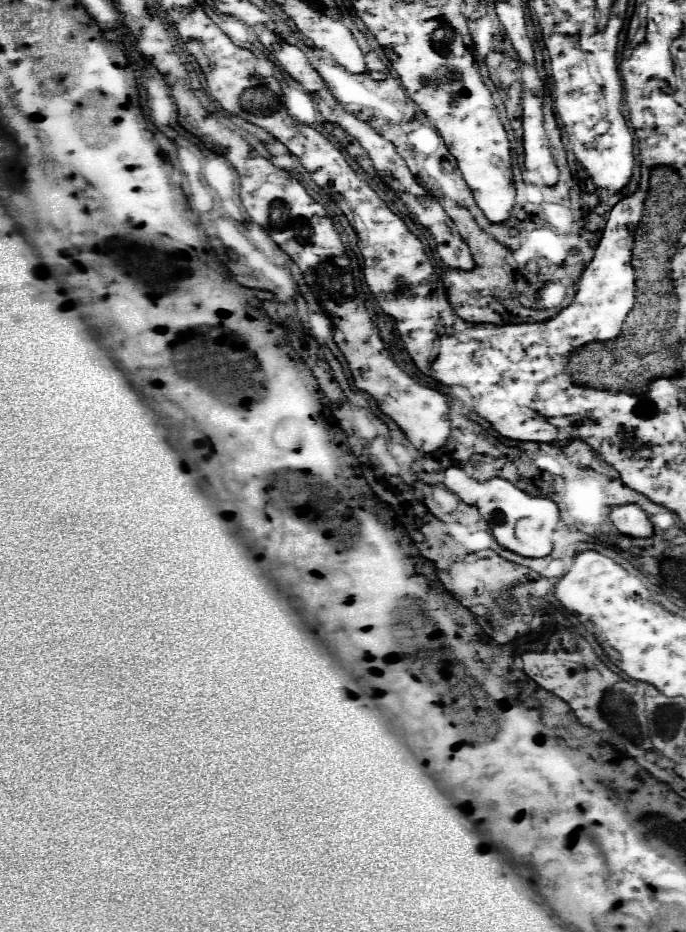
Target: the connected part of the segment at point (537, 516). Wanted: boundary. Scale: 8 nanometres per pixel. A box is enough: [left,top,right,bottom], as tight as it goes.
[473,478,559,558]

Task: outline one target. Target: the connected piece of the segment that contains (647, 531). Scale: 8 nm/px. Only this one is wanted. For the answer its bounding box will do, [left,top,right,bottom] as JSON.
[609,504,653,538]

